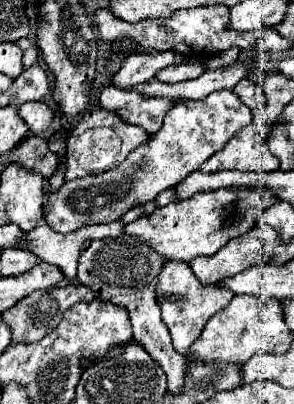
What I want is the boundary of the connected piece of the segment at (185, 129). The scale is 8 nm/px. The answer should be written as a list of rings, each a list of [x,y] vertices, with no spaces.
[[[218,90],[204,100],[180,102],[166,114],[164,126],[138,146],[122,164],[102,174],[66,182],[54,196],[46,196],[44,218],[52,230],[64,234],[88,224],[114,222],[130,208],[152,202],[158,192],[180,184],[212,154],[222,150],[238,130],[250,124],[250,120],[250,108],[230,90]]]

